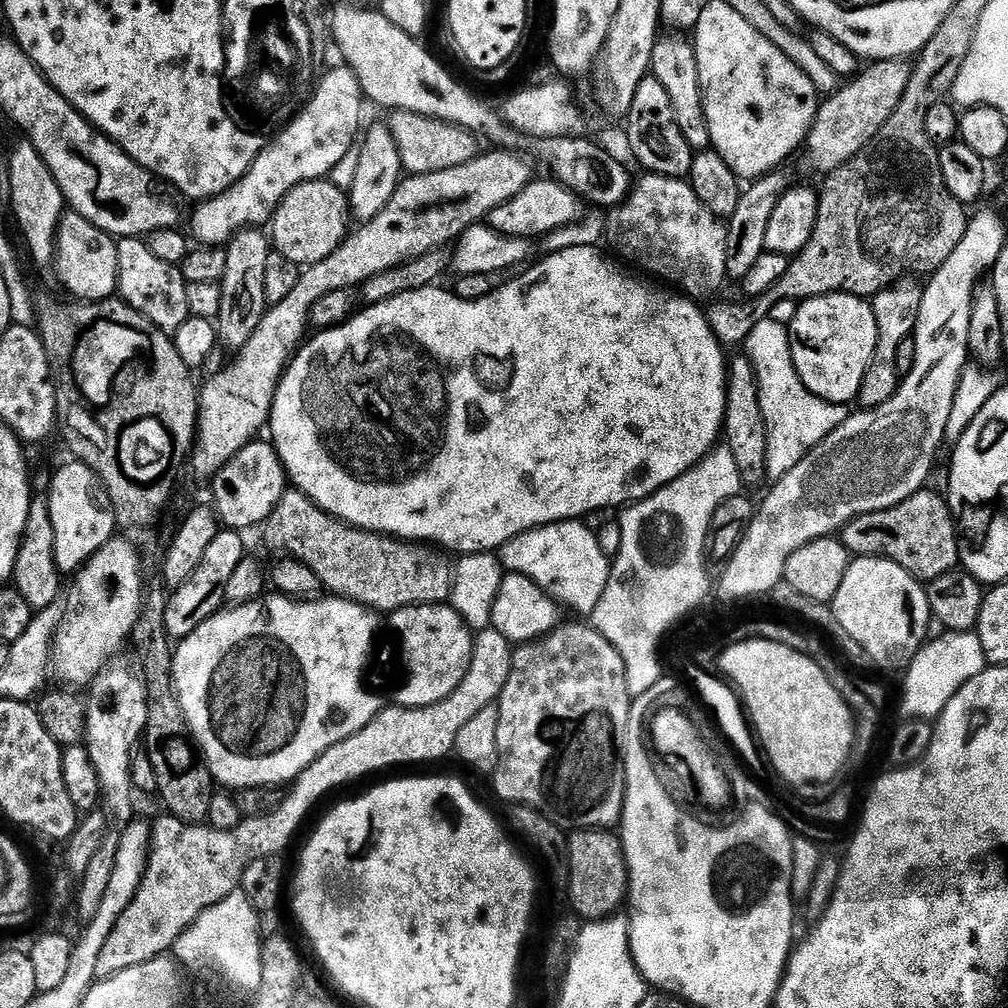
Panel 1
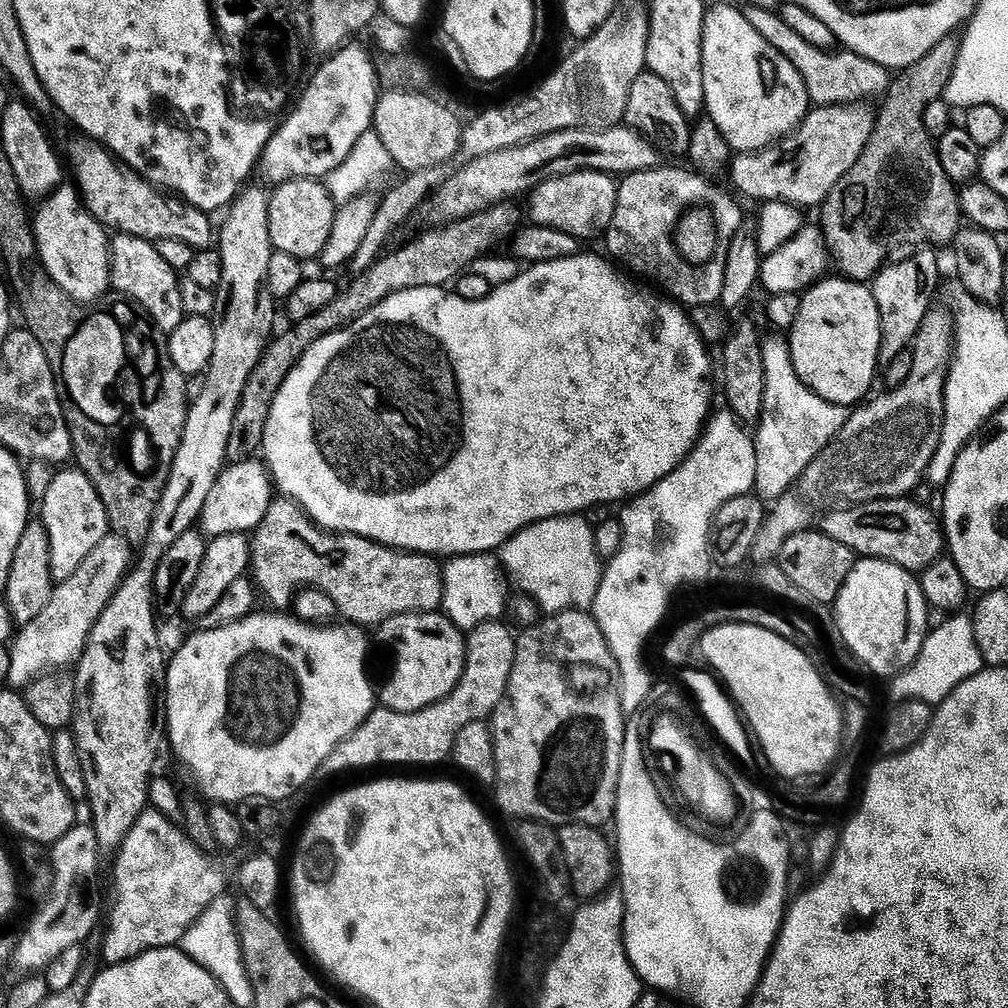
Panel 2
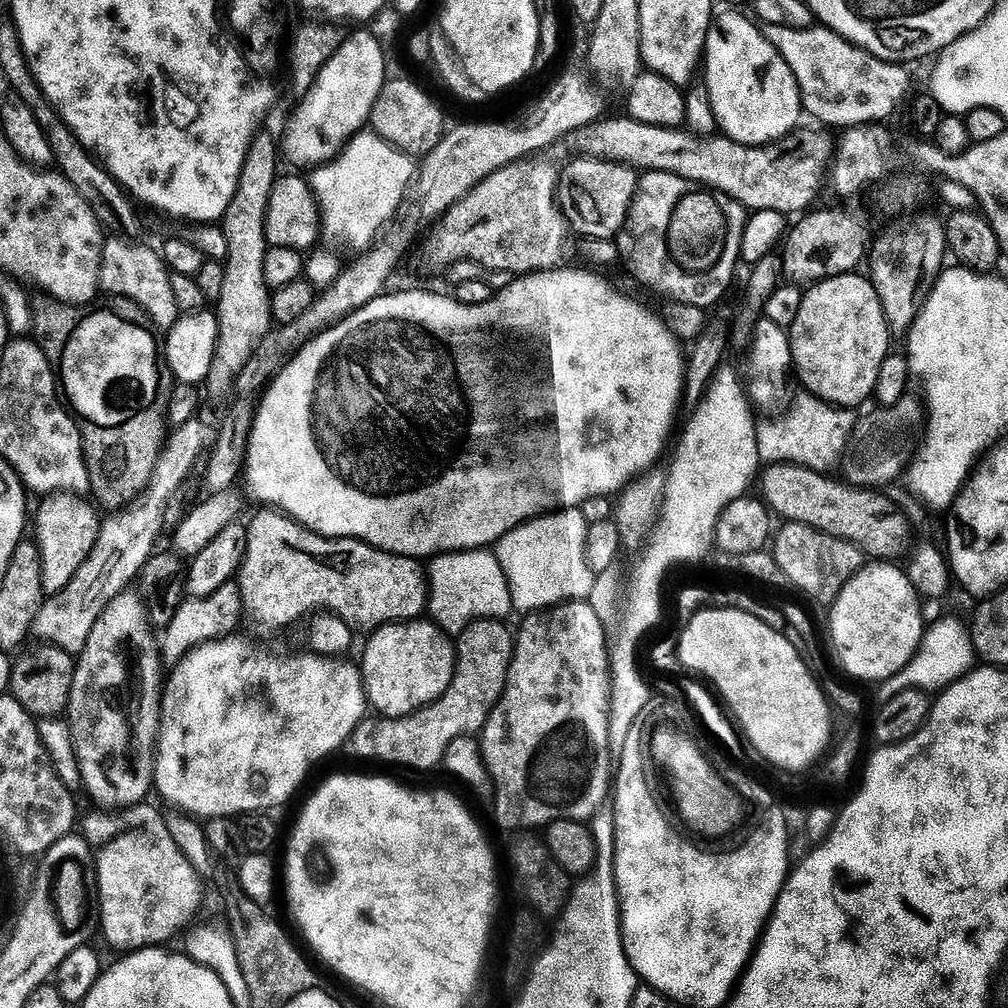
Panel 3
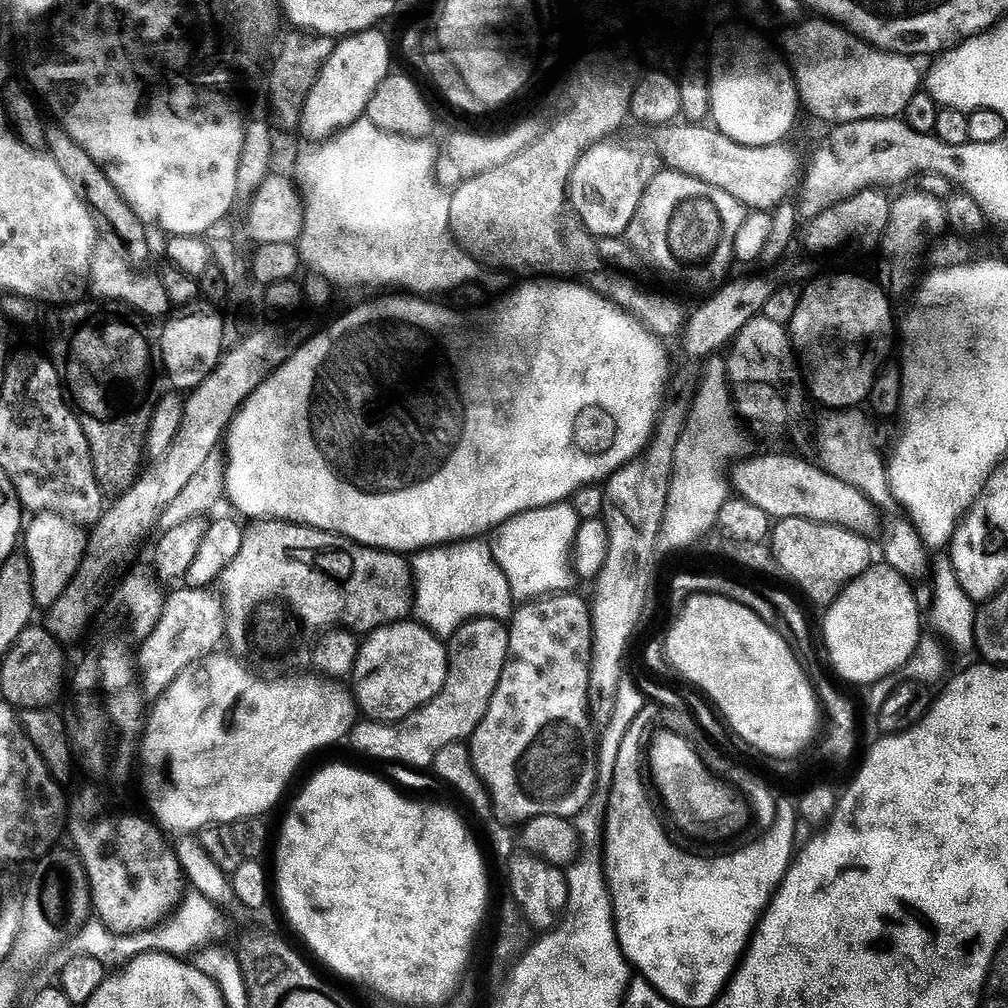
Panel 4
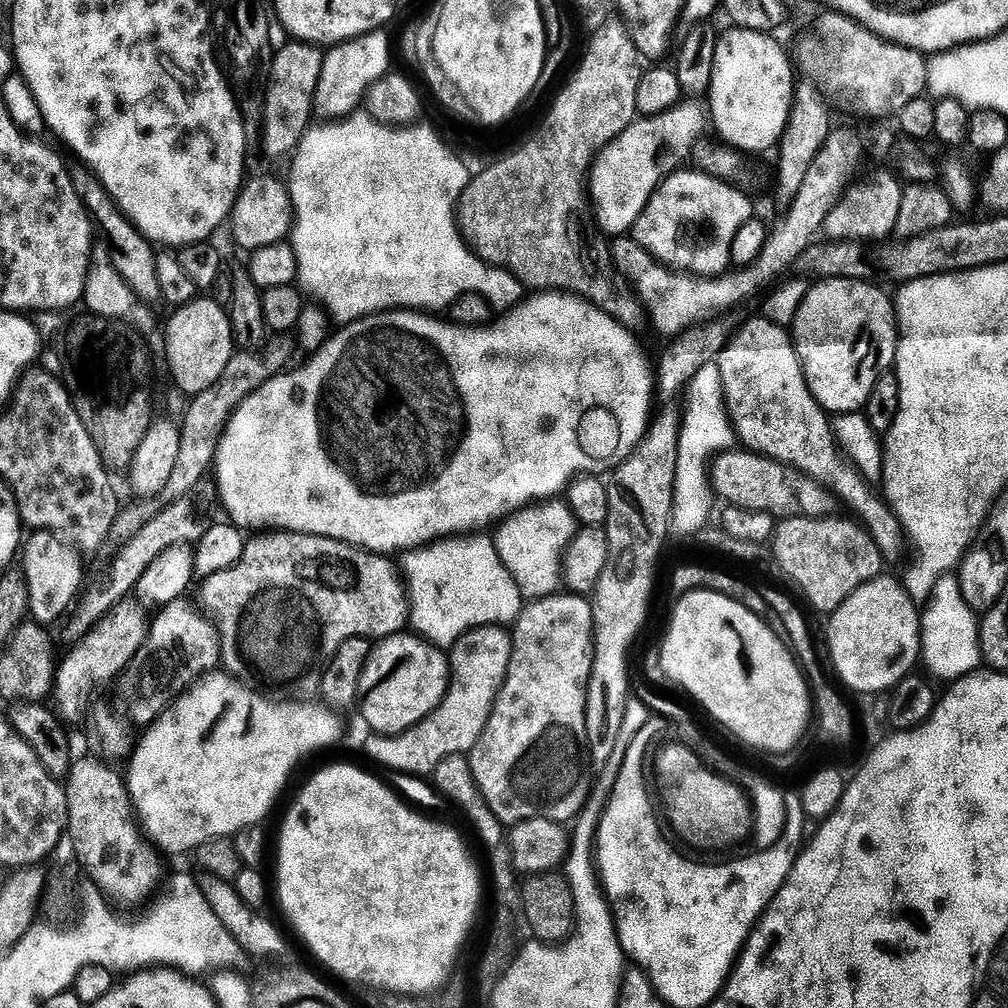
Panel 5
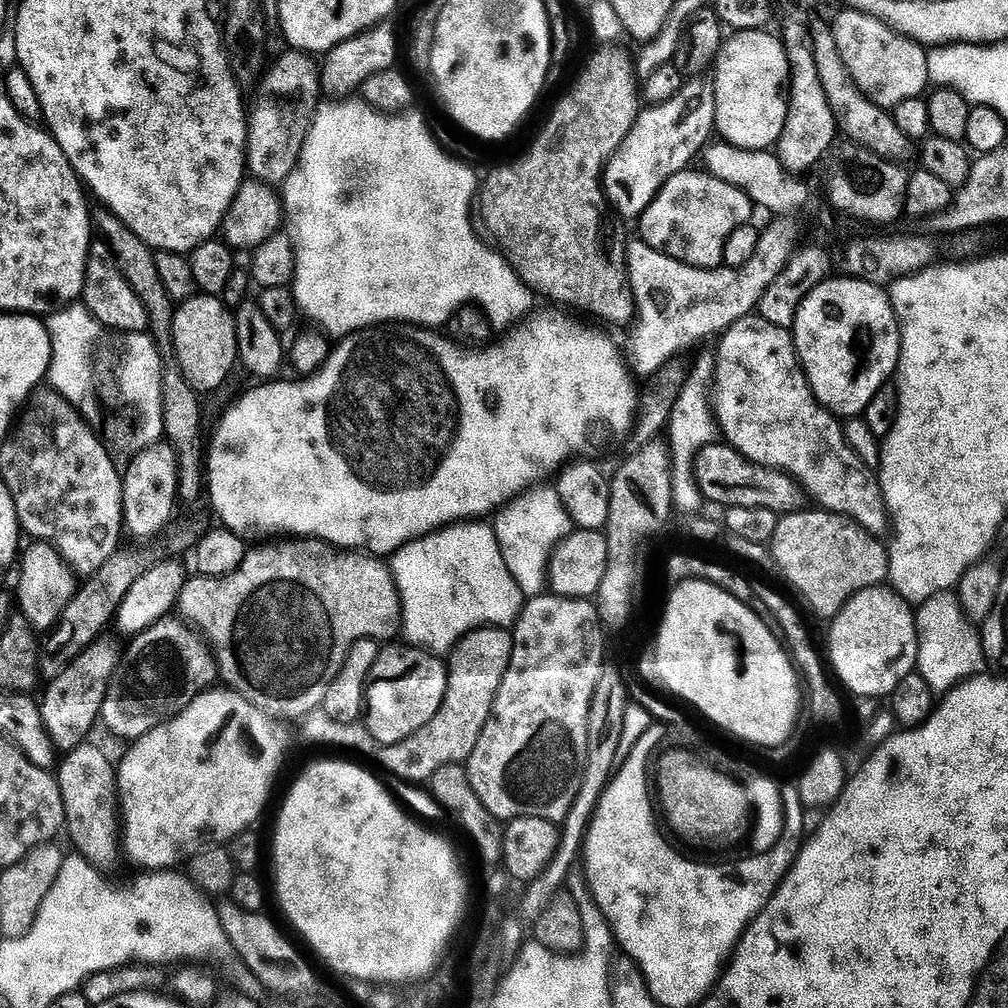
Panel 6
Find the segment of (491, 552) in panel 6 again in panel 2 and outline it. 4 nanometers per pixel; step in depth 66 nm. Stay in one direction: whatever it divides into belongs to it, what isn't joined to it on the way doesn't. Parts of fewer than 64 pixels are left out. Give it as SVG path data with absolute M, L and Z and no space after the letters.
M495 555L453 556L443 565L443 570L442 611L452 619L454 626L458 626L461 632L473 632L478 626L503 617L504 607L508 604L509 585L506 583L502 565Z

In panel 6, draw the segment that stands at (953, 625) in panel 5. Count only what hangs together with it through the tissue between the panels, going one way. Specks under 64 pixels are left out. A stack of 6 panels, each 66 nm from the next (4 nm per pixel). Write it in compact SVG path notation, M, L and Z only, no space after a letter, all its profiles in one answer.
M947 590L934 594L934 598L930 598L915 609L915 614L918 671L926 678L926 682L930 682L934 691L938 694L951 692L963 680L971 680L973 676L981 675L985 671L986 657L981 633L977 629L976 632L972 629L974 627L973 621L965 616L964 610L960 606L959 595L955 591Z

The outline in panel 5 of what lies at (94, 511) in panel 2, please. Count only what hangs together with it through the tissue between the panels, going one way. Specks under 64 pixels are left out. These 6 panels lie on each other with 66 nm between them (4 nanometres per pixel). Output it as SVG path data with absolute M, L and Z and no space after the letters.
M36 530L31 535L29 540L27 537L22 548L22 560L24 556L22 567L24 576L28 580L30 616L37 624L52 626L52 623L64 611L69 611L74 599L81 593L80 579L83 578L84 572L80 569L79 558L76 557L77 549L65 543L57 533L49 530Z

